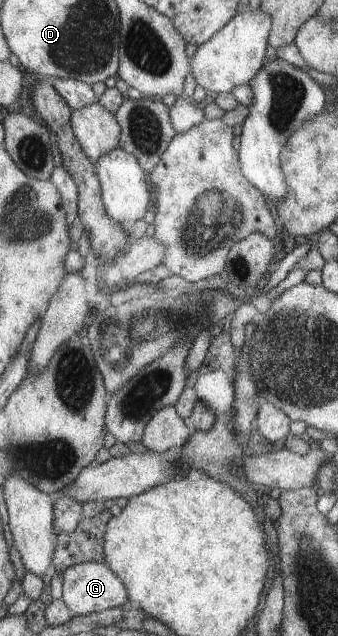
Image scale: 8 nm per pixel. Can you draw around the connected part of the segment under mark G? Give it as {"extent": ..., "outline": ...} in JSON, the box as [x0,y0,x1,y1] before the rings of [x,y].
{"extent":[62,562,128,615],"outline":[[[81,562],[77,566],[67,568],[62,578],[62,599],[74,615],[86,615],[108,608],[125,607],[128,602],[128,592],[125,590],[124,583],[116,574],[113,574],[112,570],[109,570],[105,562]]]}

